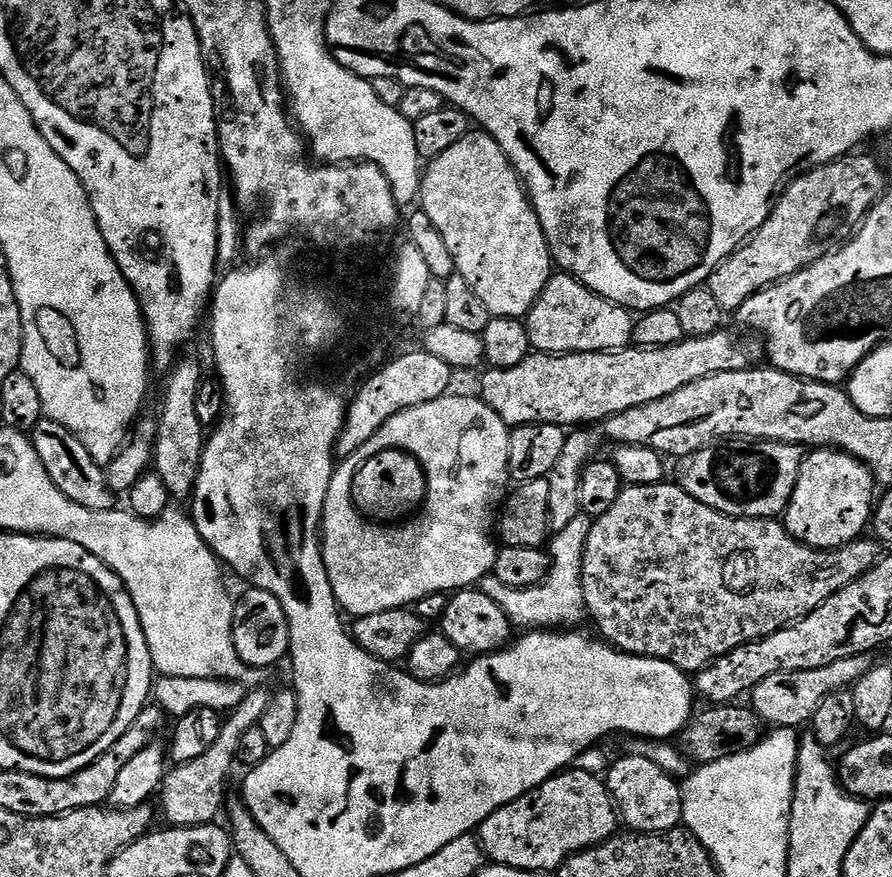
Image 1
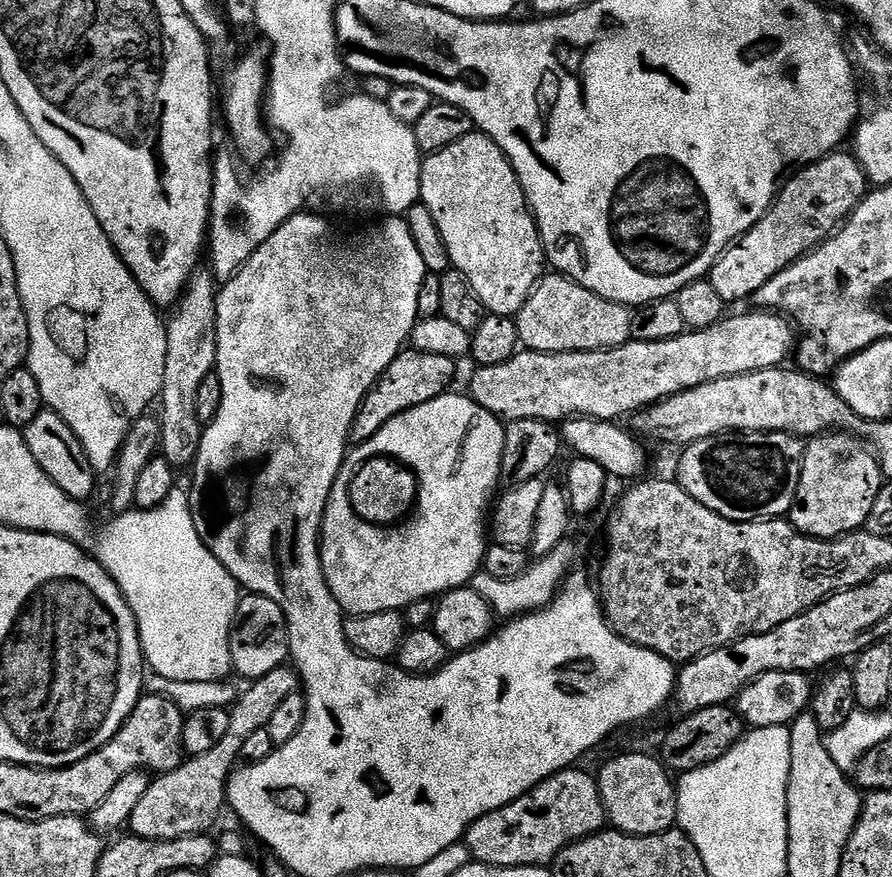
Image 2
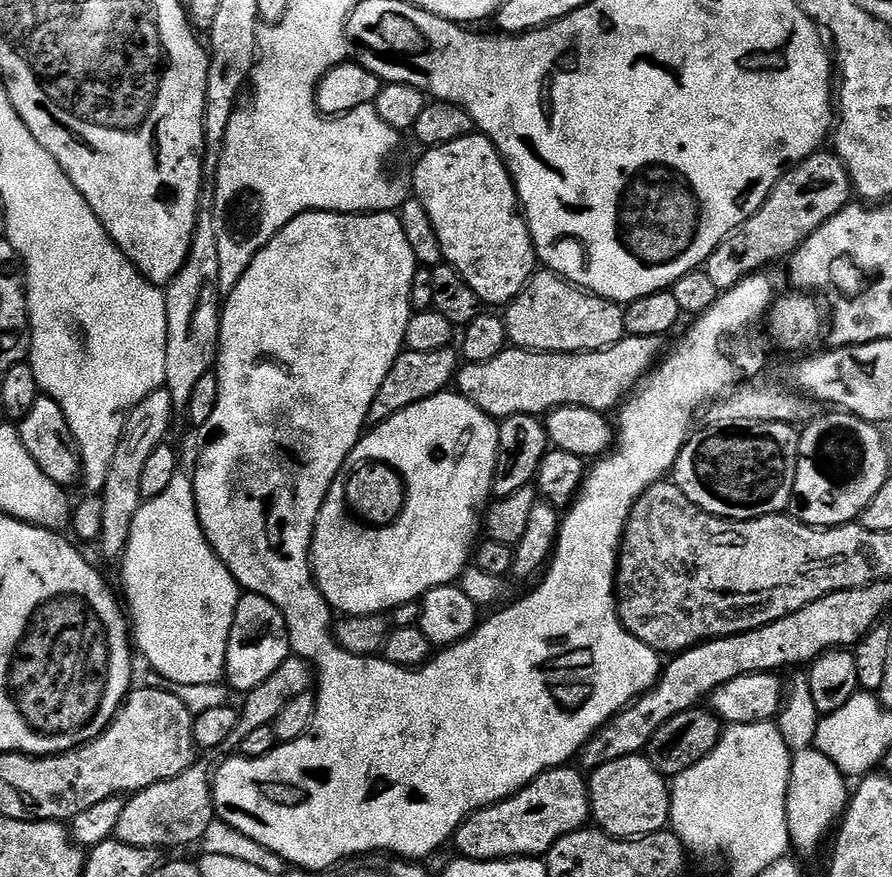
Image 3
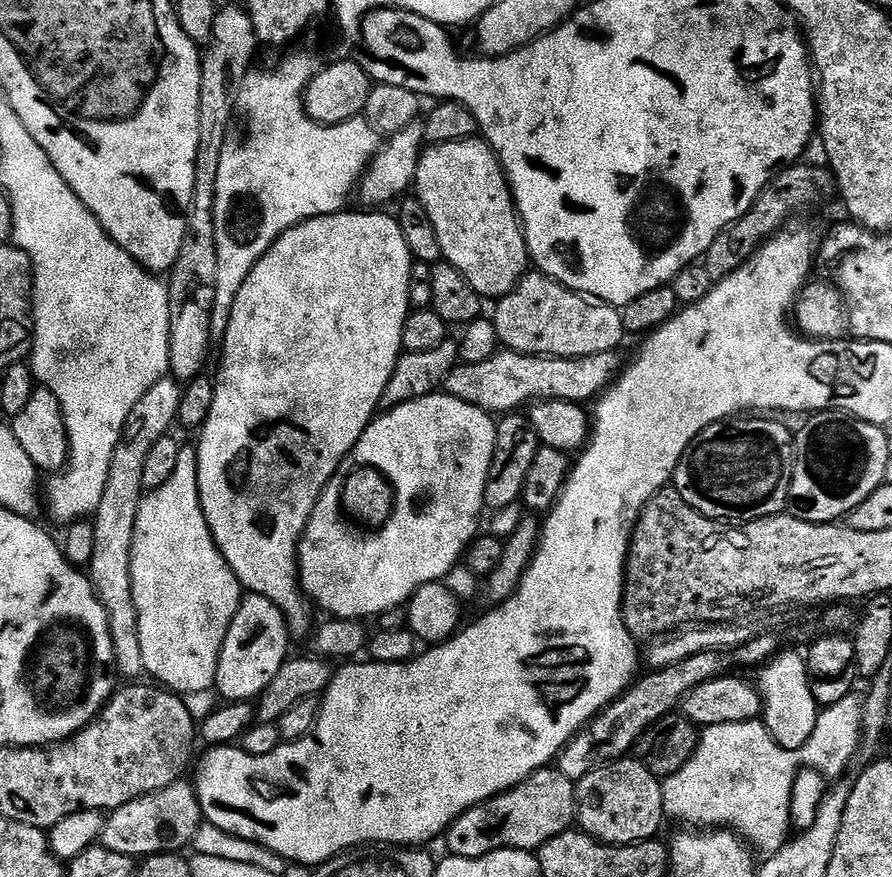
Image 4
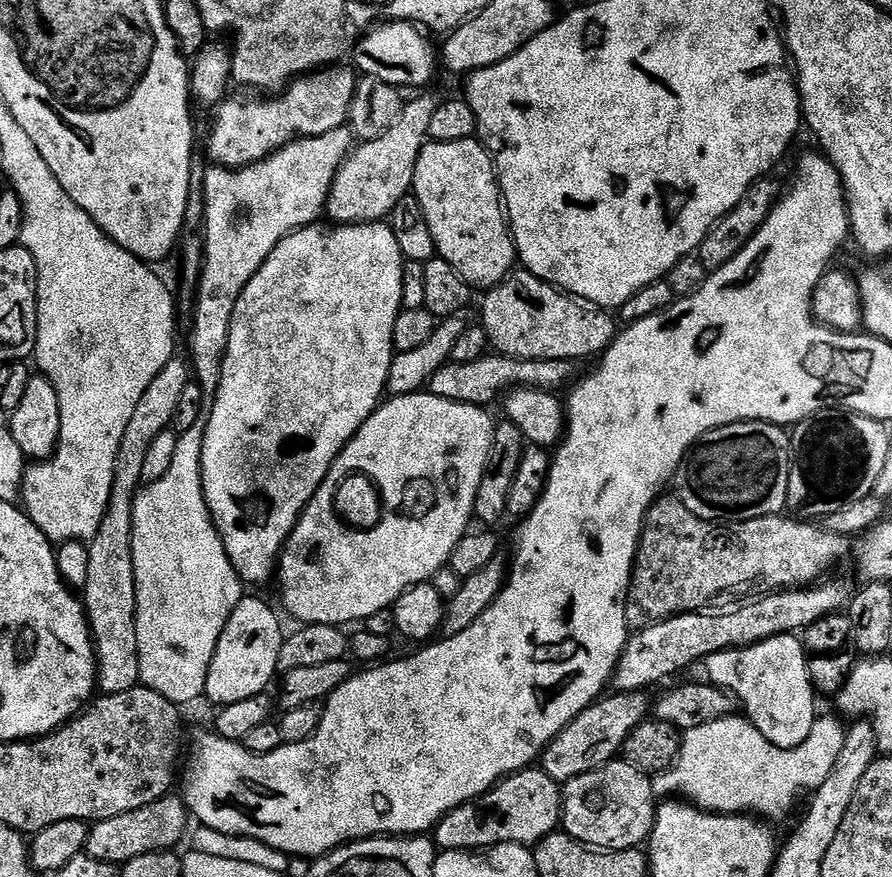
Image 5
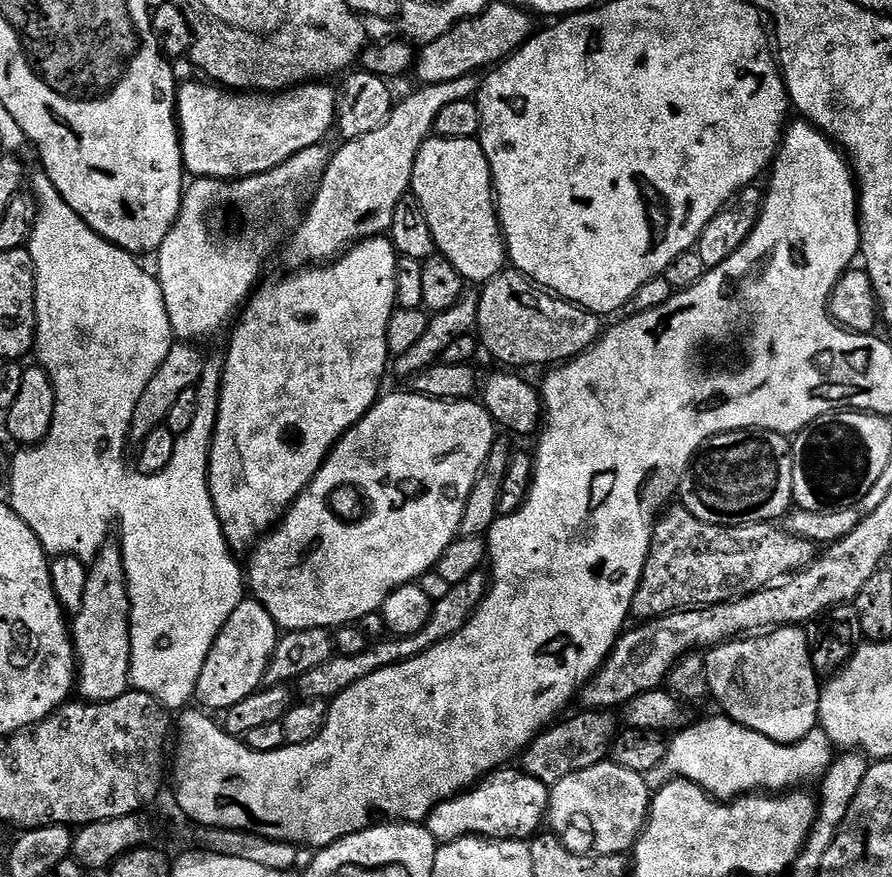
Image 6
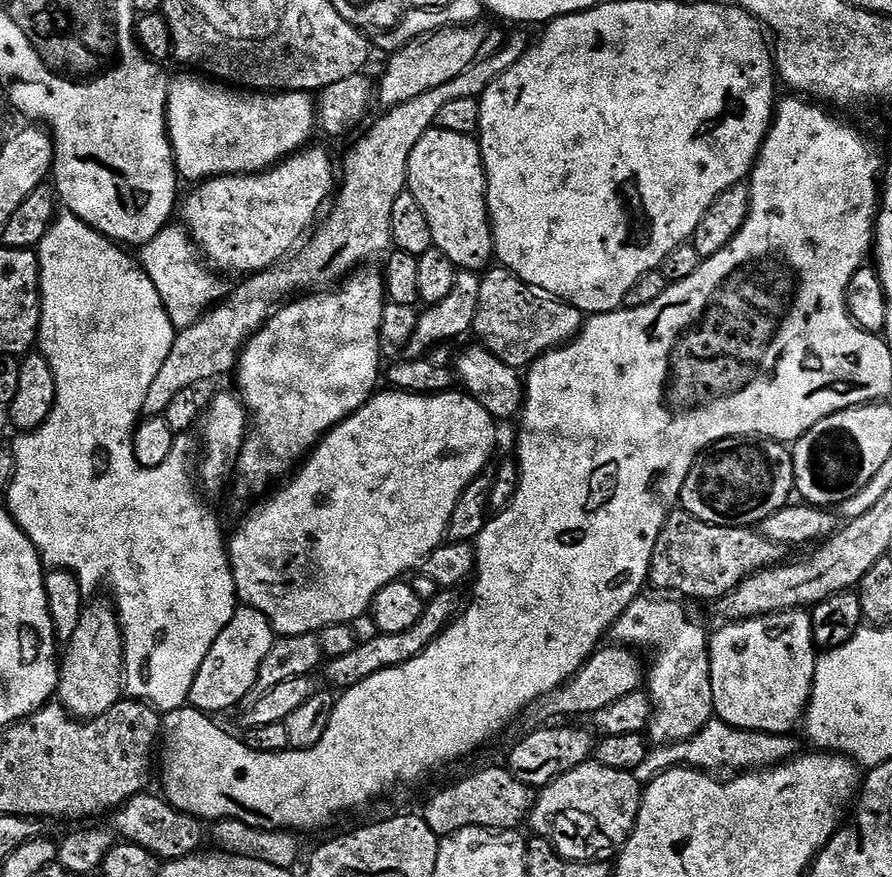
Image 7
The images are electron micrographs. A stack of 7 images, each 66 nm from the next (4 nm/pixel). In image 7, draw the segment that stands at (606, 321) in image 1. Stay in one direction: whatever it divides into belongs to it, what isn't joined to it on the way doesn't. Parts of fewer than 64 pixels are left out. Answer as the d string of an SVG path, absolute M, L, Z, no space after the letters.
M503 266L493 267L483 273L480 285L482 291L478 293L478 314L474 325L474 336L488 351L492 352L502 362L517 370L527 369L538 359L554 348L562 348L569 340L580 335L586 319L585 313L579 312L572 304L559 300L540 289L523 284L516 275Z

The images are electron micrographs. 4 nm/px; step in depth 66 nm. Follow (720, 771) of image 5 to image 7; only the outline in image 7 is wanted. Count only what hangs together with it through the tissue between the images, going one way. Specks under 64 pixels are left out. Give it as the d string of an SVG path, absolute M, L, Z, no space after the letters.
M713 718L706 727L698 734L691 736L683 744L669 744L667 746L656 746L648 753L648 757L634 769L636 781L647 786L655 776L661 776L668 768L675 768L680 765L688 765L701 770L716 770L712 768L736 768L732 770L763 770L769 766L775 766L781 762L788 762L801 751L800 744L792 734L773 734L770 732L747 732L745 728L735 728L725 724L719 718Z

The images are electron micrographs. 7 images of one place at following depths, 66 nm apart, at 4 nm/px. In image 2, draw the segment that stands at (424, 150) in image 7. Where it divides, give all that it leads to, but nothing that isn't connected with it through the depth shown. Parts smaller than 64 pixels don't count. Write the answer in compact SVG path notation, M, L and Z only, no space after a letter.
M473 130L466 138L458 138L458 142L454 142L454 146L446 146L446 150L438 150L437 152L425 155L420 166L420 203L426 206L426 210L430 210L430 215L433 216L434 222L438 226L438 234L442 234L442 242L446 242L449 265L462 270L462 274L466 274L466 278L470 278L470 286L474 286L474 294L478 294L485 313L494 316L515 317L516 313L522 310L522 306L529 296L531 296L532 289L540 283L542 277L545 275L546 257L540 231L536 225L536 219L532 217L532 210L528 206L528 199L525 198L522 186L516 177L516 172L513 170L510 161L506 158L504 151L490 137L484 135L483 132Z

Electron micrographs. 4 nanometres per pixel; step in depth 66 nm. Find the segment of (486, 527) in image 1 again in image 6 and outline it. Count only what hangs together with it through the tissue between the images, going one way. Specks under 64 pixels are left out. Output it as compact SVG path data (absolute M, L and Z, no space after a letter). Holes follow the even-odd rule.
M411 390L392 392L389 396L381 395L372 409L334 445L331 452L328 453L326 462L310 482L308 489L289 506L280 523L251 549L252 561L246 564L246 584L251 595L266 606L270 618L274 618L277 629L284 632L314 630L315 628L335 630L346 624L356 624L366 614L381 611L386 598L390 598L390 594L394 590L398 590L403 584L419 581L420 577L433 571L437 562L442 558L446 546L450 546L453 540L460 536L460 523L462 514L466 510L466 498L470 498L470 494L474 490L474 482L480 476L480 471L490 454L492 445L497 443L496 432L498 433L497 425L494 423L492 415L485 410L483 403L473 402L471 399L435 400L429 396L419 396ZM347 484L354 486L364 494L367 512L363 520L355 522L339 520L332 513L330 494L334 494L334 490L338 486Z

